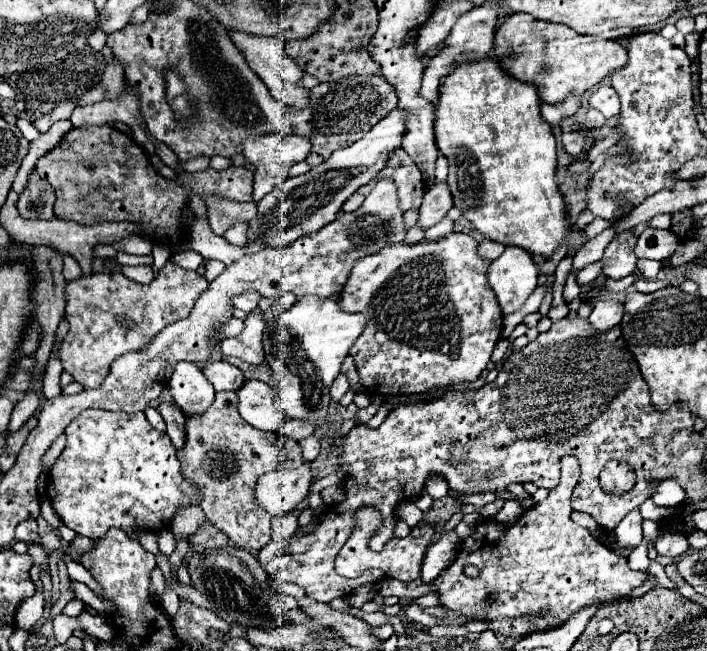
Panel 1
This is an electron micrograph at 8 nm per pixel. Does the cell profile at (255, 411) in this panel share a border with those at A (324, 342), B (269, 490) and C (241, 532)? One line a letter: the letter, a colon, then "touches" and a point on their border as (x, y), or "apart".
A: touches (276, 404)
B: apart
C: touches (248, 421)

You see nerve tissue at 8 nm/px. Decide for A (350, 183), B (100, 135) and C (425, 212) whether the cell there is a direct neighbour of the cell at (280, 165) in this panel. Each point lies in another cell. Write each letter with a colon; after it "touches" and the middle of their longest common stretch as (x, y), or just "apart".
A: touches (271, 190)
B: touches (252, 187)
C: apart

